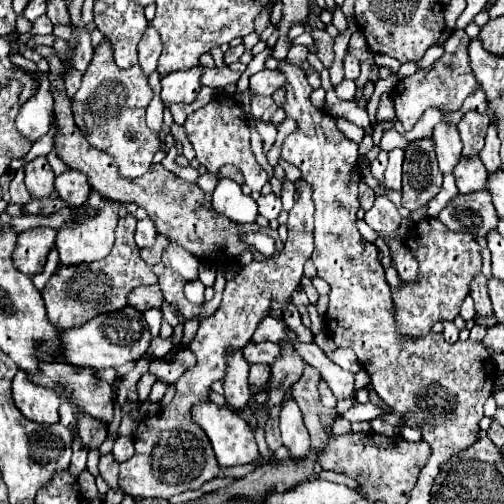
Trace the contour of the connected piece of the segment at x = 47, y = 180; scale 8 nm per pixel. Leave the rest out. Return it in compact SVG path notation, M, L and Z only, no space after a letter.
M37 156L25 166L25 186L31 198L49 198L53 194L55 174L45 156Z

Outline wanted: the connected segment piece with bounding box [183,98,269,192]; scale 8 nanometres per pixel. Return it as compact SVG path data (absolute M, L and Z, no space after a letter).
M215 98L207 106L195 110L187 118L183 128L185 128L187 138L189 138L195 154L197 154L197 160L207 168L207 172L215 174L223 164L233 164L243 172L245 184L251 188L251 192L259 192L269 182L269 176L257 164L257 160L253 156L253 150L251 150L251 144L249 144L251 134L249 134L249 126L247 126L247 120L245 120L243 112L239 110L239 116L237 116L235 110L237 110L237 106L231 108L231 112L229 112L229 108Z

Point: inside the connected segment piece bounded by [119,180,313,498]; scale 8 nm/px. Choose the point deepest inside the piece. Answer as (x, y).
(172, 455)

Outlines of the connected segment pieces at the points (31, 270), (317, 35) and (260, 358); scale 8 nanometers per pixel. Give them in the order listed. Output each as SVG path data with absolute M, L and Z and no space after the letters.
M33 228L17 236L15 250L11 254L13 266L29 276L37 274L37 268L43 268L49 250L53 248L57 232L51 228Z
M311 30L313 36L313 48L319 60L323 62L325 68L331 68L333 62L333 38L325 30Z
M249 342L243 348L243 356L249 364L263 364L263 362L273 362L277 358L277 344L275 342Z

